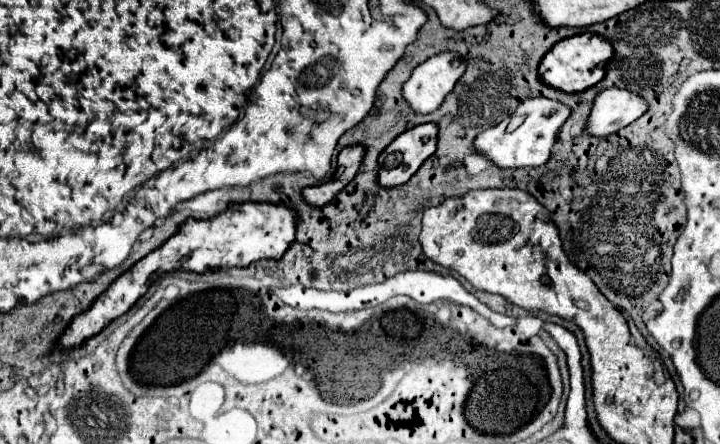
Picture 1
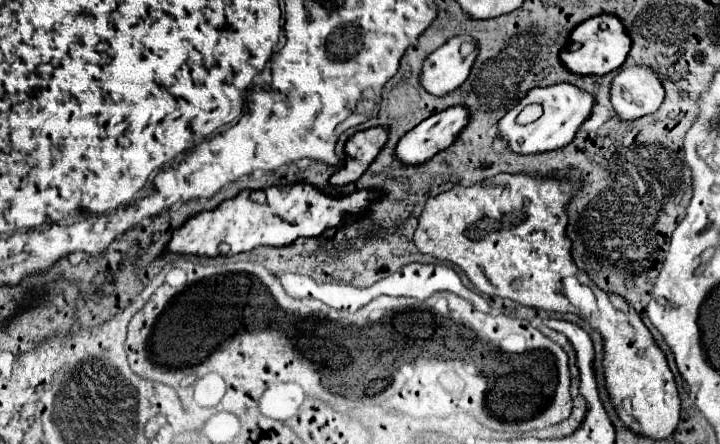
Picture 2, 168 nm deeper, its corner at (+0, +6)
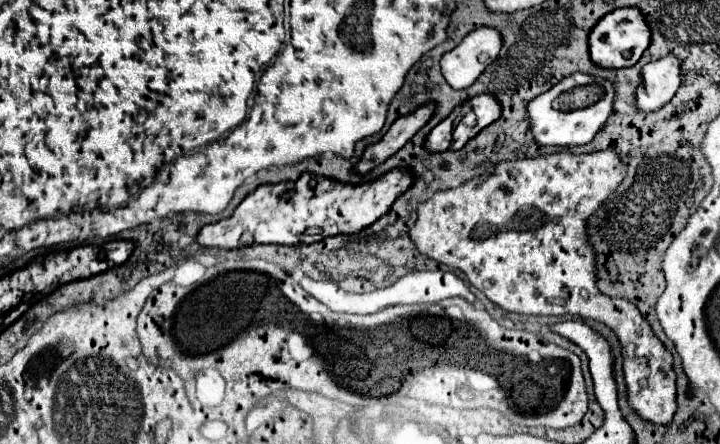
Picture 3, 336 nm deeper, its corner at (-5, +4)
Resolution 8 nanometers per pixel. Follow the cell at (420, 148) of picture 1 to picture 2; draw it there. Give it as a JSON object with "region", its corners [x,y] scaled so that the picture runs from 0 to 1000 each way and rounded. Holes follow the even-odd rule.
{"region":[[[626,239],[607,252],[568,293],[551,324],[549,347],[560,369],[588,369],[607,342],[624,333],[638,297],[651,279],[651,252],[643,239]]]}

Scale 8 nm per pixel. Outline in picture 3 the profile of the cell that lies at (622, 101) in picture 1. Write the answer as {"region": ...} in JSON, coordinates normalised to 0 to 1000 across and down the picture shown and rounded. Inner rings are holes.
{"region":[[[917,131],[914,140],[900,140],[892,162],[892,189],[883,198],[883,239],[889,252],[917,248],[922,234],[933,225],[944,194],[944,135],[942,131]]]}

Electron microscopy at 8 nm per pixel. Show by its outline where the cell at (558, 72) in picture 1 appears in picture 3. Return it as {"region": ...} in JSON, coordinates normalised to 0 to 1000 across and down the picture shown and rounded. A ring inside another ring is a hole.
{"region":[[[856,18],[844,27],[819,72],[819,135],[833,153],[869,153],[881,149],[903,99],[903,68],[894,36],[883,18]]]}

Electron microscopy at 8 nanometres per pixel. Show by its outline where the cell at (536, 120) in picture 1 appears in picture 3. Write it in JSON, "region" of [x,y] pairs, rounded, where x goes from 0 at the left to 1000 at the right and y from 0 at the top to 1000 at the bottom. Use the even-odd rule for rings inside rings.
{"region":[[[794,167],[789,176],[783,176],[781,185],[775,185],[772,194],[767,194],[761,207],[744,216],[736,234],[733,234],[733,266],[736,266],[736,297],[742,302],[742,315],[747,329],[806,329],[819,320],[828,297],[836,288],[836,279],[842,275],[842,266],[850,257],[850,225],[853,225],[853,194],[844,180],[833,180],[833,176],[822,176],[817,167]],[[817,189],[833,189],[839,203],[836,225],[831,225],[828,234],[817,239],[817,243],[806,243],[806,248],[792,248],[792,252],[781,252],[769,243],[769,225],[775,216],[781,216],[783,207],[794,207],[797,198],[806,194],[817,194]]]}

